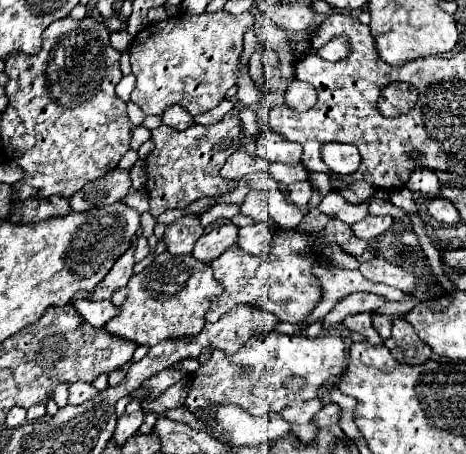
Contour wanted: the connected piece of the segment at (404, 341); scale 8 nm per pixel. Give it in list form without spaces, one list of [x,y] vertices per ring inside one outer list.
[[[404,317],[394,319],[392,335],[390,335],[390,339],[384,341],[384,345],[390,349],[392,357],[400,363],[420,365],[420,363],[428,361],[430,353],[432,353],[432,349],[428,349],[428,345],[424,345],[424,341],[418,337],[418,333],[412,329],[412,325]]]

